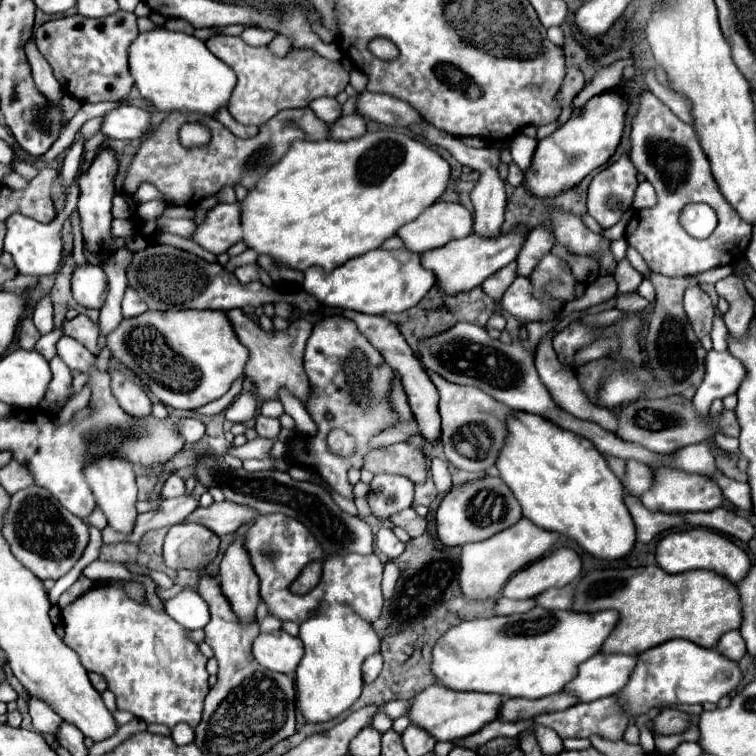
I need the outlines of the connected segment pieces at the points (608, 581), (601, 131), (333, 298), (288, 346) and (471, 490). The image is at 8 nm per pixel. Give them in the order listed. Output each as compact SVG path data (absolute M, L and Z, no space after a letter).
M659 566L625 570L589 570L575 580L573 612L619 612L619 622L601 646L601 654L637 654L665 640L685 638L703 648L713 648L717 640L741 626L741 602L737 586L709 570L667 574Z
M617 92L597 94L583 108L573 110L571 118L563 126L559 126L551 136L539 140L533 162L523 176L527 192L537 198L555 198L577 186L595 168L603 166L619 146L625 126L625 112L627 100Z
M377 248L345 262L331 274L321 272L321 268L309 268L305 272L303 290L309 292L323 308L355 310L361 314L389 314L403 312L417 304L433 288L433 284L435 276L421 266L419 254L413 254L411 250Z
M229 310L227 314L229 314L229 320L233 322L233 328L235 328L241 344L245 344L251 352L249 362L245 366L245 376L251 378L251 382L255 386L255 396L259 396L263 402L277 400L279 390L285 388L295 398L299 398L303 404L307 404L309 394L311 394L311 384L303 370L303 350L305 350L305 342L311 334L313 324L307 320L293 320L287 330L265 332L257 322L247 318L243 314L243 310Z
M485 476L475 482L453 486L451 492L441 500L437 508L437 538L445 546L463 546L467 542L485 540L521 518L521 506L515 500L513 492L501 482L501 478Z

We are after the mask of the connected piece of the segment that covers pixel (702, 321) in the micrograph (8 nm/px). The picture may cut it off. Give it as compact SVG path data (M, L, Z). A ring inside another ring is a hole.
M697 284L685 290L685 312L697 336L711 332L711 318L715 314L715 308L711 304L709 294L703 292Z

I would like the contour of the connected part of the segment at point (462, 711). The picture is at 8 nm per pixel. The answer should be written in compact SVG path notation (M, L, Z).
M433 684L411 700L407 716L411 724L417 724L419 728L425 728L425 732L431 732L435 740L455 740L455 738L465 738L483 728L485 724L493 722L501 702L503 702L501 696L479 694L479 692L453 692Z

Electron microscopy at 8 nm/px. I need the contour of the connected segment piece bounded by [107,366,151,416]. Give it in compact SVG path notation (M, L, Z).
M109 366L111 376L111 390L115 398L119 400L121 408L131 416L147 416L151 412L151 400L147 392L129 376L125 376L121 370Z

